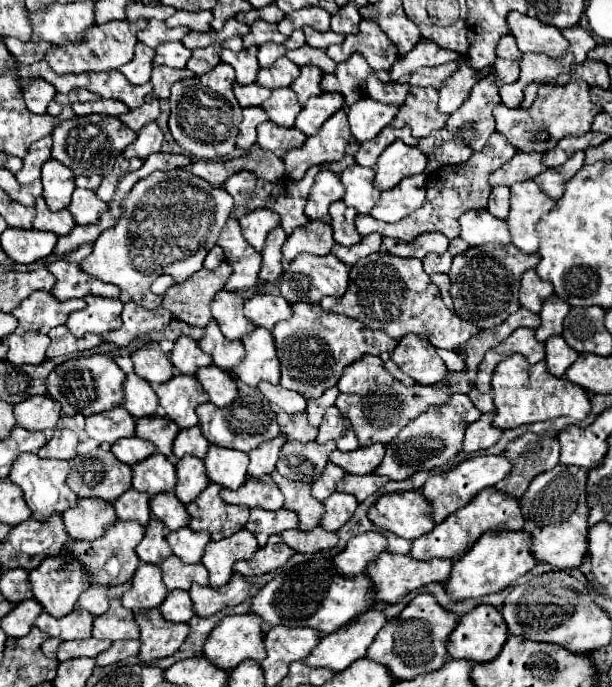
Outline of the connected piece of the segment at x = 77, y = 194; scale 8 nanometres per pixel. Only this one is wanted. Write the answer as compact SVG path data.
M75 189L71 203L67 207L67 211L73 215L77 225L89 225L95 223L95 219L99 219L99 213L107 209L107 203L103 203L95 191L89 189Z

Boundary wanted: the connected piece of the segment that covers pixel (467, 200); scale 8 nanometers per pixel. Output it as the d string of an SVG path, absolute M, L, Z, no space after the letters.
M493 133L491 139L485 143L485 147L479 153L473 153L473 157L467 163L443 167L443 169L431 173L429 187L427 187L427 201L423 203L421 209L407 215L407 219L401 219L399 223L383 223L383 221L373 219L371 215L359 213L355 217L355 227L361 235L369 235L369 233L377 231L385 237L395 237L401 241L411 241L417 235L427 233L427 231L439 231L447 239L455 239L459 235L459 217L469 209L485 209L487 207L487 201L491 195L489 175L495 169L499 169L503 163L507 163L507 159L511 159L515 153L517 153L515 147L507 147L507 139L503 139L503 135Z

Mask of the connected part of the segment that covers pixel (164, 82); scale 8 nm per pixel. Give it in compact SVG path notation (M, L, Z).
M153 67L153 73L151 73L151 85L153 85L153 95L157 99L169 99L169 89L175 81L181 81L181 79L187 79L191 77L193 73L187 71L187 69L171 69L171 67Z

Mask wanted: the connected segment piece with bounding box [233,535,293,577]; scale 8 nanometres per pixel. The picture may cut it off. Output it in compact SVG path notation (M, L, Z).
M271 535L265 547L261 547L251 559L237 561L233 571L241 573L245 577L257 577L257 575L269 573L273 569L279 569L281 565L285 565L289 561L291 555L293 555L293 551L279 539L279 535Z

